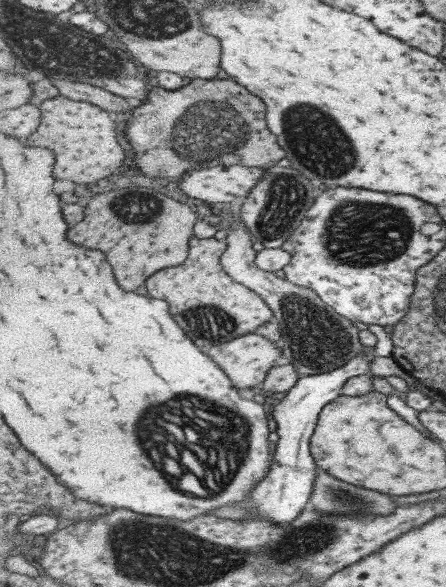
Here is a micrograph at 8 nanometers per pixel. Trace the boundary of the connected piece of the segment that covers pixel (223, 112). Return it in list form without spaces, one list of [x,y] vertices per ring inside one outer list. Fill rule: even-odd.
[[[232,78],[193,79],[184,87],[174,90],[166,90],[160,86],[152,87],[147,99],[134,110],[134,116],[126,128],[126,138],[130,140],[132,146],[140,146],[140,150],[144,152],[148,150],[154,150],[154,154],[156,150],[160,152],[160,158],[152,158],[152,154],[136,154],[134,162],[145,176],[178,177],[180,182],[182,174],[186,174],[192,168],[208,168],[220,164],[270,168],[276,166],[282,158],[287,158],[287,151],[280,146],[279,138],[271,131],[266,118],[266,104]]]

